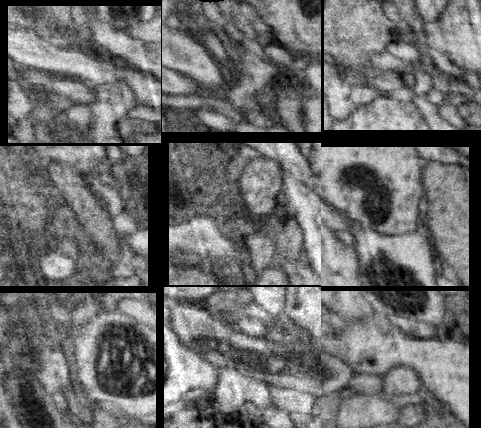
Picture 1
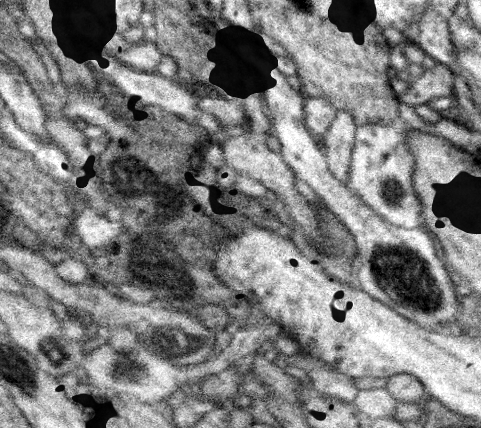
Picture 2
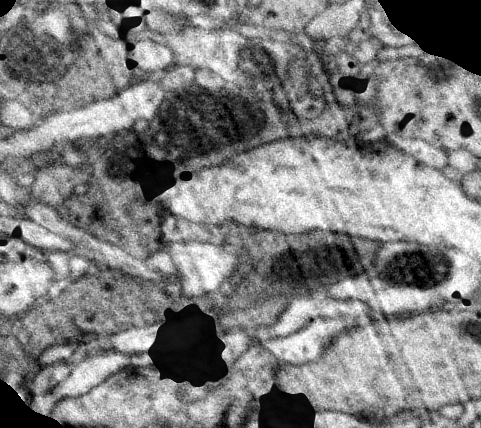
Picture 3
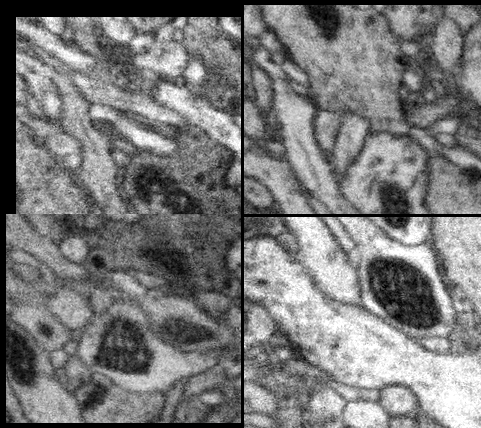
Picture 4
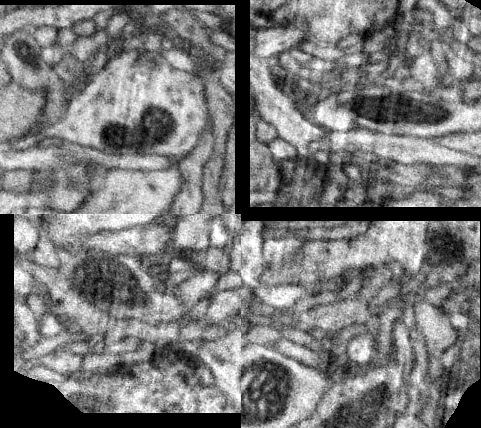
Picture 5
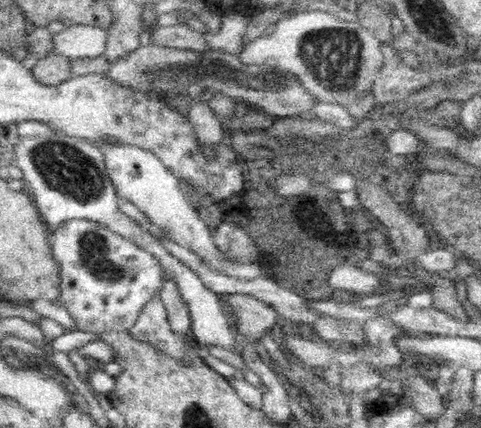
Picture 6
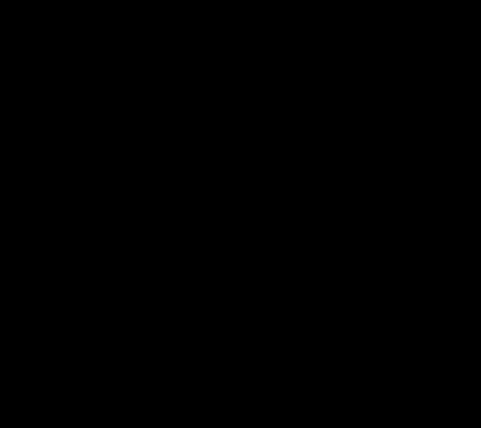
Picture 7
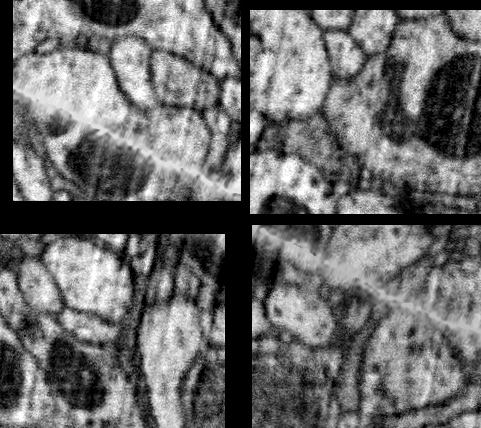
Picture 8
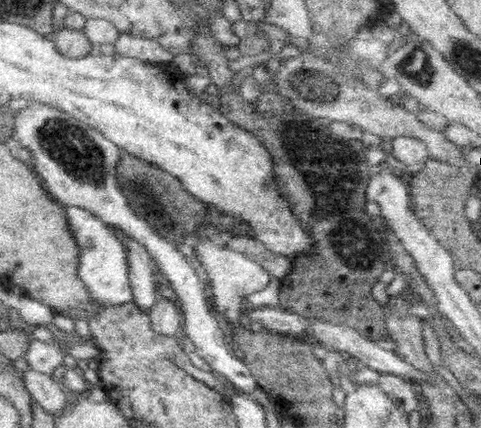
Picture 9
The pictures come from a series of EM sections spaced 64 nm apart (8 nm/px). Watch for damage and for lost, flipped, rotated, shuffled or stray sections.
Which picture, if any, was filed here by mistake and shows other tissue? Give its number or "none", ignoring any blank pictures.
8

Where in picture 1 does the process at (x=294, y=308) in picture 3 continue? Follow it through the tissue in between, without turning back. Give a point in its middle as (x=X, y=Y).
(x=344, y=100)

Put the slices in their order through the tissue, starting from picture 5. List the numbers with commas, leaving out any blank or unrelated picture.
5, 1, 6, 4, 2, 9, 3

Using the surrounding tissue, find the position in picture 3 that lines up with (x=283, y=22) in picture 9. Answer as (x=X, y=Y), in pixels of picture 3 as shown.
(x=328, y=39)

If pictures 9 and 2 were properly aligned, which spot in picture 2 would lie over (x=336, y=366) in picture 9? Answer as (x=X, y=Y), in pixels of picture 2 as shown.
(x=151, y=59)

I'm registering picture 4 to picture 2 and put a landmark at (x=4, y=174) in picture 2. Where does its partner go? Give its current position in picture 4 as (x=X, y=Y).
(x=23, y=173)

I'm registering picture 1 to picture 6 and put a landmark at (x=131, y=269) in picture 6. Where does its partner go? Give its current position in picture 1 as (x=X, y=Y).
(x=344, y=177)

